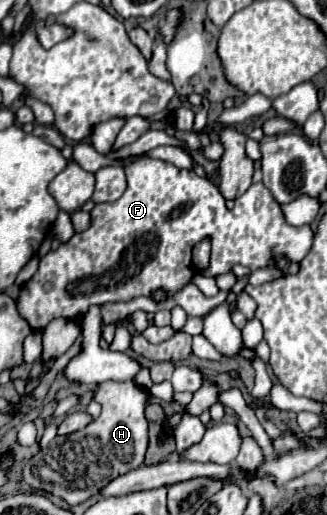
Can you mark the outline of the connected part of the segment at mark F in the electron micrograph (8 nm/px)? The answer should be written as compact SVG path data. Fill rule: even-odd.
M141 155L125 165L125 175L127 191L113 203L97 203L91 209L89 229L75 233L55 251L51 249L41 259L37 273L21 287L17 297L17 311L31 325L31 329L41 331L43 327L47 327L49 321L57 317L75 321L83 317L91 305L101 307L105 303L151 297L159 289L163 289L167 299L171 299L177 291L187 287L197 273L205 277L215 277L229 273L235 265L245 265L251 271L257 271L261 267L269 267L279 255L285 255L287 261L299 263L311 249L311 227L287 225L279 203L275 203L271 191L263 183L253 183L245 195L237 197L235 207L229 209L219 187L215 187L209 179L199 177L193 169L177 169L173 163ZM207 237L211 239L209 267L197 269L193 265L193 247ZM47 283L51 285L49 291L45 289Z

